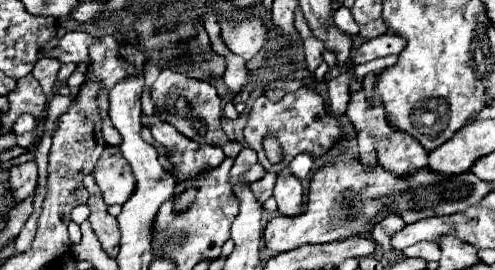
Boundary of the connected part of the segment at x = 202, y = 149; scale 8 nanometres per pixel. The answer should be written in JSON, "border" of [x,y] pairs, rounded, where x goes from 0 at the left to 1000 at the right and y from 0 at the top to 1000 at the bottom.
{"border":[[[287,422],[287,459],[307,481],[315,526],[323,526],[339,563],[343,644],[356,667],[356,689],[372,689],[380,667],[392,667],[404,644],[420,644],[424,622],[444,615],[453,563],[436,541],[412,541],[364,504],[356,474],[339,452],[315,444],[315,430],[295,437]]]}

